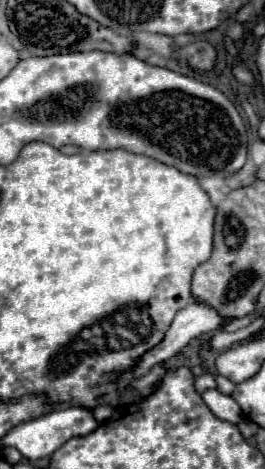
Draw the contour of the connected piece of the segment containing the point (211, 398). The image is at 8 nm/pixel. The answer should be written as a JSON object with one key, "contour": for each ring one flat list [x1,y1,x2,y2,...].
{"contour":[[216,388,208,389,202,394,205,404,212,410,212,414,224,422,238,424,242,418,242,410,238,408,236,400,232,396,226,396,218,392]]}

